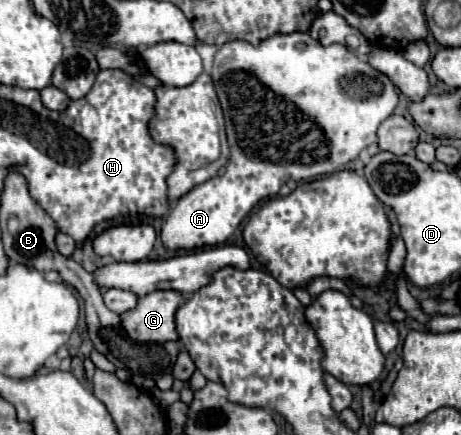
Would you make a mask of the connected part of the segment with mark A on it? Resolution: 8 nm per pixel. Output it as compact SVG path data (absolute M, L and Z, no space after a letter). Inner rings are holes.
M307 32L277 34L263 40L259 46L245 40L225 42L215 54L211 78L225 114L231 158L223 176L215 176L191 188L175 202L161 228L161 242L167 250L193 250L223 244L255 204L279 194L287 176L291 180L305 180L341 170L347 162L355 160L363 148L377 142L379 124L393 114L399 102L397 88L385 74L379 74L369 62L351 54L343 44L323 46Z

